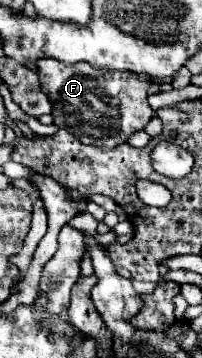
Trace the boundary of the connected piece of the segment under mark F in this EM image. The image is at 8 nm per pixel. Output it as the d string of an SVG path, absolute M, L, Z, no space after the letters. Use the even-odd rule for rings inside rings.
M50 57L38 59L38 69L40 69L38 75L40 75L42 91L48 95L50 103L52 103L54 123L60 129L68 129L72 135L78 137L78 141L82 141L86 145L114 149L114 147L126 143L136 131L142 131L146 127L146 123L154 117L154 111L146 99L148 97L146 91L150 87L150 77L146 77L146 75L138 75L138 73L130 73L130 71L100 71L100 69L90 69L90 65L86 65L86 63L64 65ZM88 105L104 105L104 121L102 121L102 115Z

